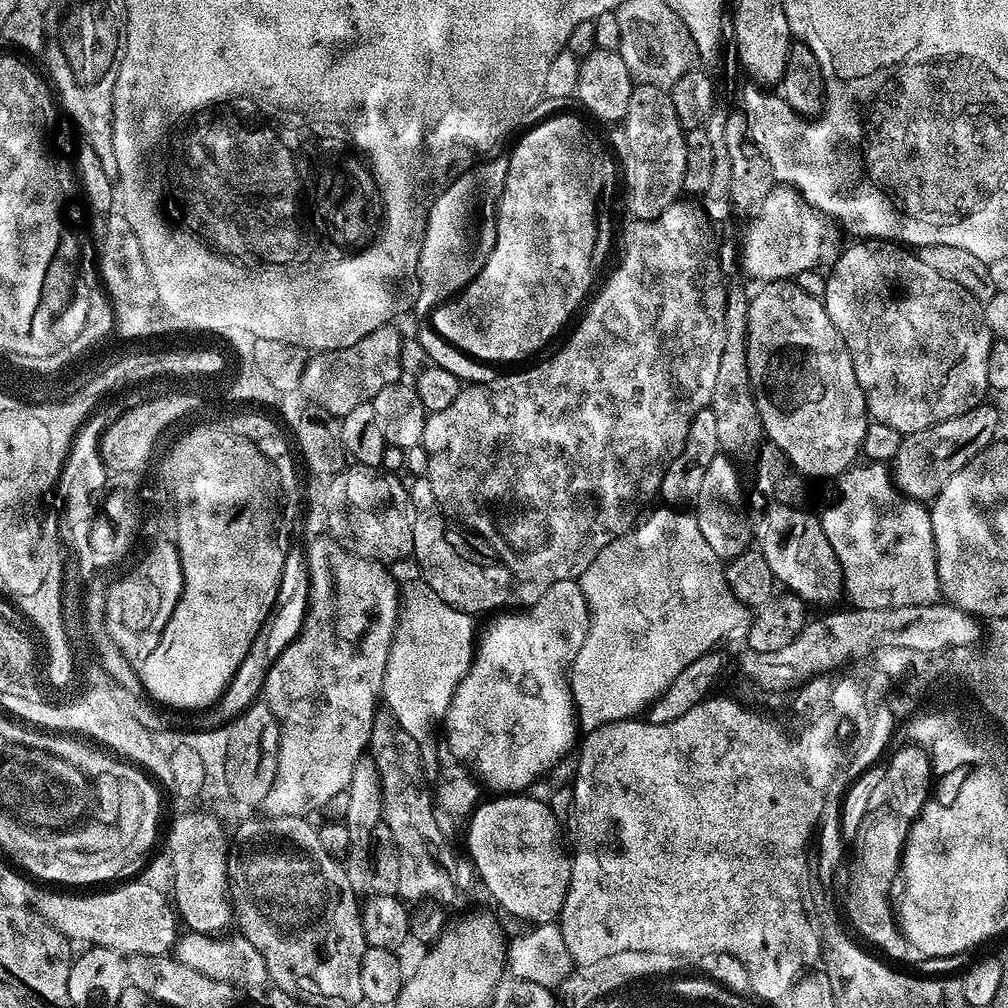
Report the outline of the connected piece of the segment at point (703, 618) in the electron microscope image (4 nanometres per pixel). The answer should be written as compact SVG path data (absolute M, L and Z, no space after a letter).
M688 510L668 511L672 513L652 512L648 517L645 515L635 527L619 536L614 542L610 542L610 546L606 546L606 550L602 550L602 554L598 554L598 558L594 558L590 566L586 566L586 570L579 578L578 583L588 607L588 633L578 654L570 661L570 683L572 701L576 703L577 713L588 712L590 714L588 732L598 730L598 726L606 726L610 722L639 717L641 713L655 704L656 700L678 678L678 674L682 674L682 670L686 670L686 666L694 662L694 658L702 658L702 654L713 651L719 645L716 643L726 639L735 628L743 629L749 623L749 608L742 602L738 602L738 598L734 598L734 590L730 590L724 577L725 561L720 560L718 554L710 550L706 538L702 538L702 530L698 530L695 515L691 511L684 511Z

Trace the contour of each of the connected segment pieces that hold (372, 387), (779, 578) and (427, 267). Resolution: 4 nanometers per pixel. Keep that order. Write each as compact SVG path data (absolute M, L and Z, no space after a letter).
M395 323L383 324L378 330L370 330L366 338L358 338L354 346L315 353L304 368L299 391L305 392L309 402L319 411L337 418L350 414L354 406L371 402L383 387L401 379L399 348L402 332L396 327Z
M775 502L769 503L769 508L765 510L764 517L760 520L760 528L758 524L758 551L762 554L762 558L766 558L766 566L770 566L772 571L772 577L781 585L785 584L787 591L793 596L799 596L804 601L805 605L812 606L812 604L832 604L828 606L836 606L839 600L845 595L843 570L839 564L838 559L834 554L834 549L830 546L830 541L826 538L826 534L823 533L823 526L821 524L821 517L815 512L808 512L804 508L795 508L794 506L786 506L785 504L778 504Z
M504 154L495 156L488 158L493 158L493 160L485 159L483 162L477 162L467 172L459 173L441 192L440 197L432 204L432 209L428 211L424 245L420 251L415 311L418 310L424 314L431 313L437 304L442 304L445 300L455 296L456 293L461 292L482 270L482 266L496 241L496 206L500 202L500 195L508 173L508 156Z

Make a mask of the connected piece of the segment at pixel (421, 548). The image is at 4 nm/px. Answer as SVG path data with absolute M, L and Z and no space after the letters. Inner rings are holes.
M420 478L415 481L417 492L414 492L414 500L420 504L429 504L429 508L415 509L412 522L412 533L414 534L414 546L412 556L420 567L419 575L425 584L442 598L454 610L466 612L469 616L479 617L479 612L492 612L503 609L508 595L512 592L514 577L505 564L491 562L492 564L479 564L468 556L463 556L458 549L452 545L448 532L444 529L446 517L435 505L436 499L432 493L432 487L427 478ZM495 608L500 608L496 609Z

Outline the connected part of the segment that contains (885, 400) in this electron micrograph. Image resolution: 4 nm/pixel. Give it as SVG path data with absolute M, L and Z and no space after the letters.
M871 238L852 242L849 248L847 245L841 251L836 263L831 265L827 277L826 294L823 299L824 309L830 322L834 322L838 334L842 334L842 338L850 350L850 358L854 362L854 374L858 378L858 386L862 386L868 415L872 420L886 422L886 426L894 426L894 430L907 434L926 430L930 426L934 426L938 422L946 422L950 418L958 418L962 414L966 414L966 410L974 410L979 404L985 403L990 392L986 378L986 361L990 358L990 346L994 337L984 321L984 309L981 301L976 300L974 294L970 294L970 290L962 290L962 286L950 282L950 278L942 278L942 274L938 274L938 270L934 270L931 266L926 266L926 262L922 262L922 258L915 251L896 242Z

